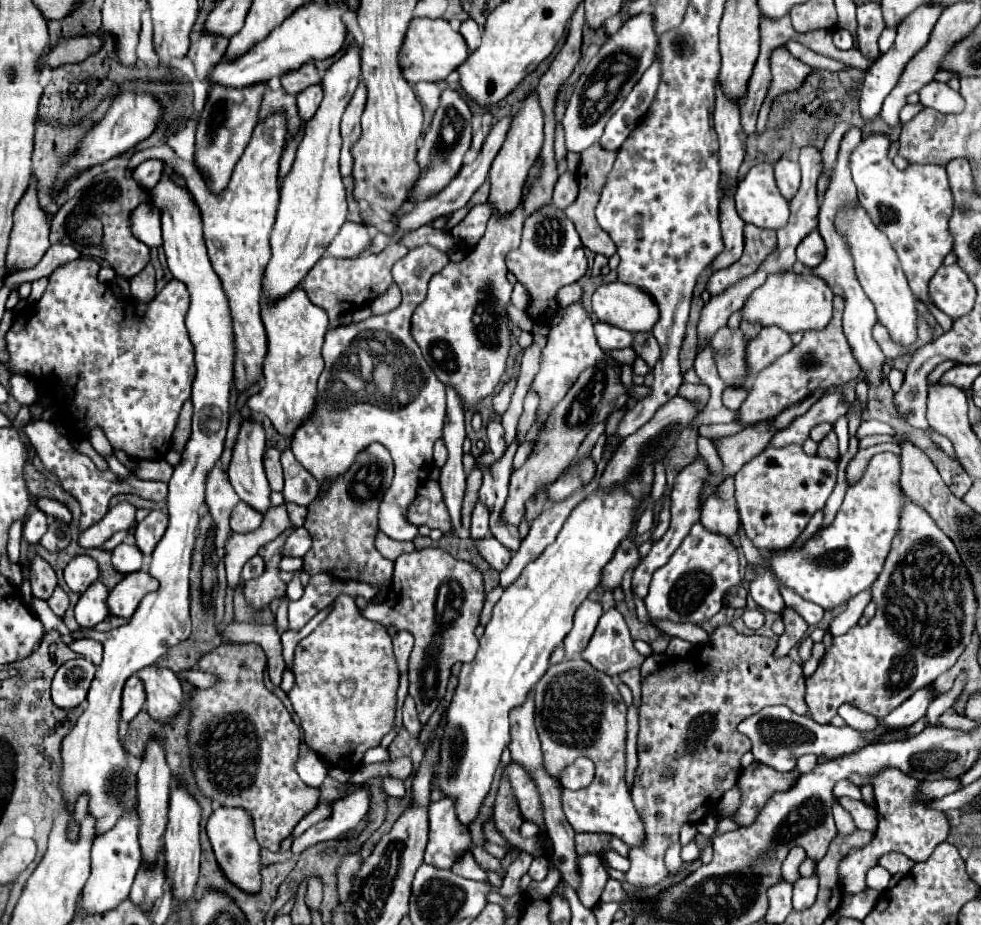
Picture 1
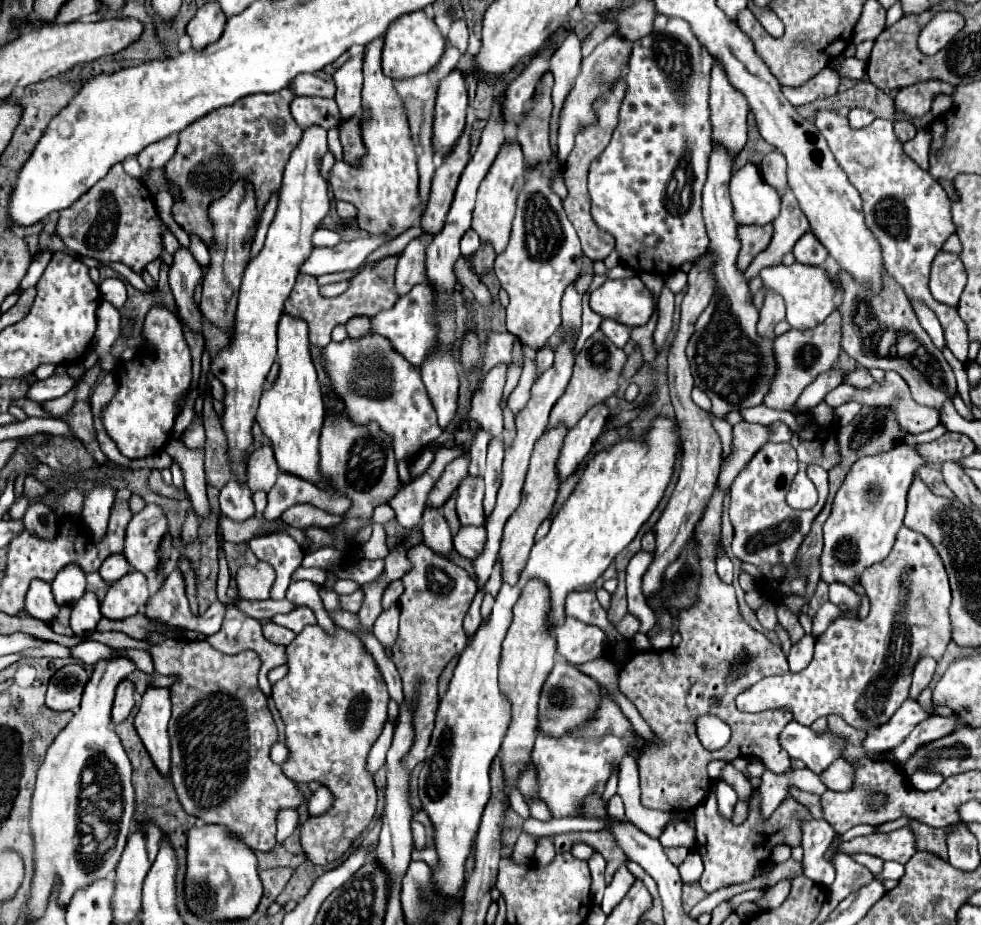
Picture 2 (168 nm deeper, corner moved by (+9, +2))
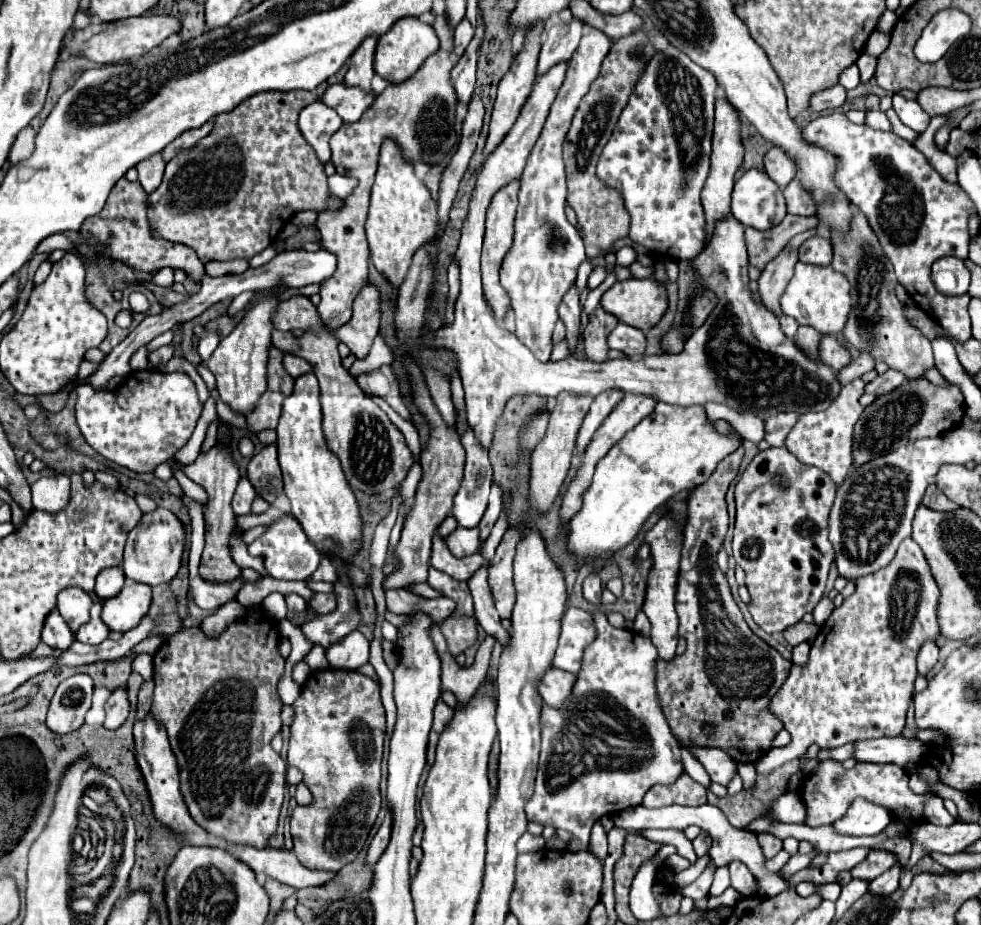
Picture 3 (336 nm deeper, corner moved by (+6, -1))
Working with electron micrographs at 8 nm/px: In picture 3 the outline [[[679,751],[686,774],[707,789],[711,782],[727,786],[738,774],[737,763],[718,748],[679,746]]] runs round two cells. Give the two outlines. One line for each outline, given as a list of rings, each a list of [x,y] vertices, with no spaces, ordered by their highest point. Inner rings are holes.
[[[679,746],[679,751],[686,774],[708,789],[711,784],[710,775],[708,775],[708,771],[704,769],[700,760],[695,759],[694,755],[689,752],[689,748],[685,746]]]
[[[701,747],[689,748],[689,752],[699,759],[704,769],[708,771],[713,783],[727,786],[738,774],[737,763],[728,754],[718,748],[702,749]]]

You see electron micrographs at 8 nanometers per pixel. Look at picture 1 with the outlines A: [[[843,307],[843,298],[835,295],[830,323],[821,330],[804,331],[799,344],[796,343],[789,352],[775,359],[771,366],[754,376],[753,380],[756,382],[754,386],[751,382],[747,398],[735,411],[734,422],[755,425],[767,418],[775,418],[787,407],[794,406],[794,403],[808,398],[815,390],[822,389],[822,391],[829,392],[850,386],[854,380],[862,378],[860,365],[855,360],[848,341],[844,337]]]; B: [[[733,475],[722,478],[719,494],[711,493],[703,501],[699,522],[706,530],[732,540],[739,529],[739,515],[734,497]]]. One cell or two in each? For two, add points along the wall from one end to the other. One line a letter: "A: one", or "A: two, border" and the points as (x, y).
A: one
B: one

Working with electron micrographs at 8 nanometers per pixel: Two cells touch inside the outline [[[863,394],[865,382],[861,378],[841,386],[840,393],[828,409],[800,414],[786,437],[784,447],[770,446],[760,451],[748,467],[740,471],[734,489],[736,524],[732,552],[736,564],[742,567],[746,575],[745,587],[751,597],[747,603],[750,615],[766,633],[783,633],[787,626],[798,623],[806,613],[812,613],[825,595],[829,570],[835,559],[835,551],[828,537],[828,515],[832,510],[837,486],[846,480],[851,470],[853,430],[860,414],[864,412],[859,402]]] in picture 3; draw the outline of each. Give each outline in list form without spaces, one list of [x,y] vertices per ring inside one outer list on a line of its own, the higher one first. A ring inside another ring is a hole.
[[[855,379],[848,385],[841,386],[840,393],[833,399],[828,409],[822,412],[800,414],[786,437],[785,446],[796,459],[804,465],[816,467],[830,475],[840,485],[850,473],[853,463],[853,430],[860,414],[864,412],[859,398],[865,394],[865,382]]]
[[[770,446],[760,451],[748,467],[740,471],[738,479],[734,489],[736,524],[732,552],[736,564],[742,567],[746,575],[745,587],[751,597],[747,603],[748,610],[757,626],[766,633],[783,633],[787,626],[798,623],[806,613],[812,613],[825,595],[829,570],[835,559],[835,551],[828,537],[828,515],[838,484],[824,471],[800,463],[786,446]]]

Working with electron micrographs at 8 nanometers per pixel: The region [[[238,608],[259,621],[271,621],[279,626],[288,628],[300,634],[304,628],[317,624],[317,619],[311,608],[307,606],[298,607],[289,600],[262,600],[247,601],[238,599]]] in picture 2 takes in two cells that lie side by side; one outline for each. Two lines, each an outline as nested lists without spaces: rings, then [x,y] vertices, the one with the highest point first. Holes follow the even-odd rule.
[[[238,599],[238,608],[251,618],[264,622],[269,621],[277,614],[291,613],[298,608],[298,605],[286,599],[280,601],[272,599],[262,601]]]
[[[307,606],[298,607],[289,614],[277,614],[270,621],[288,628],[295,634],[300,634],[307,626],[317,624],[316,616],[311,611],[311,608]]]

